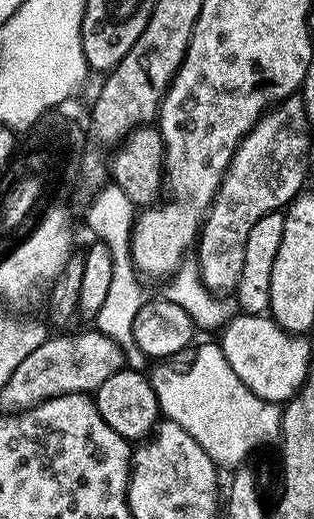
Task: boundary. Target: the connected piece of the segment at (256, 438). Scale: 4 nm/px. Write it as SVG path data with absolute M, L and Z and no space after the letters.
M218 341L197 347L195 359L184 374L162 370L159 364L153 366L149 379L159 401L160 415L185 428L185 432L205 448L216 467L238 468L248 461L247 456L262 442L278 439L283 415L280 403L261 400L251 392L233 372Z

